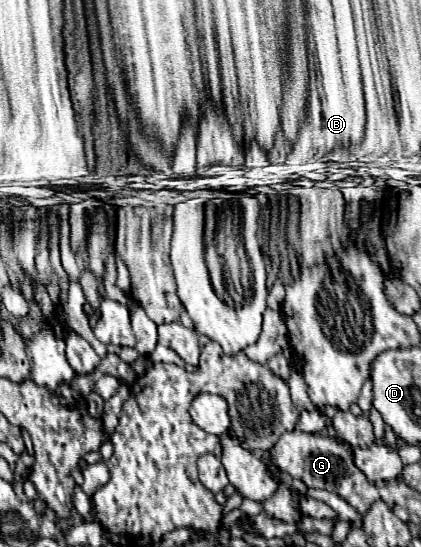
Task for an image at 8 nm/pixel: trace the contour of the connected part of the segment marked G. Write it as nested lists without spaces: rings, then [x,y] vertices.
[[[294,429],[290,433],[284,433],[280,441],[274,445],[272,461],[278,465],[280,471],[286,471],[292,477],[302,479],[306,487],[326,489],[330,493],[340,495],[360,515],[366,515],[368,507],[372,507],[372,503],[380,497],[380,487],[376,487],[376,483],[368,483],[368,477],[354,465],[352,447],[344,443],[342,439],[328,437],[322,433],[304,433],[300,429]]]

